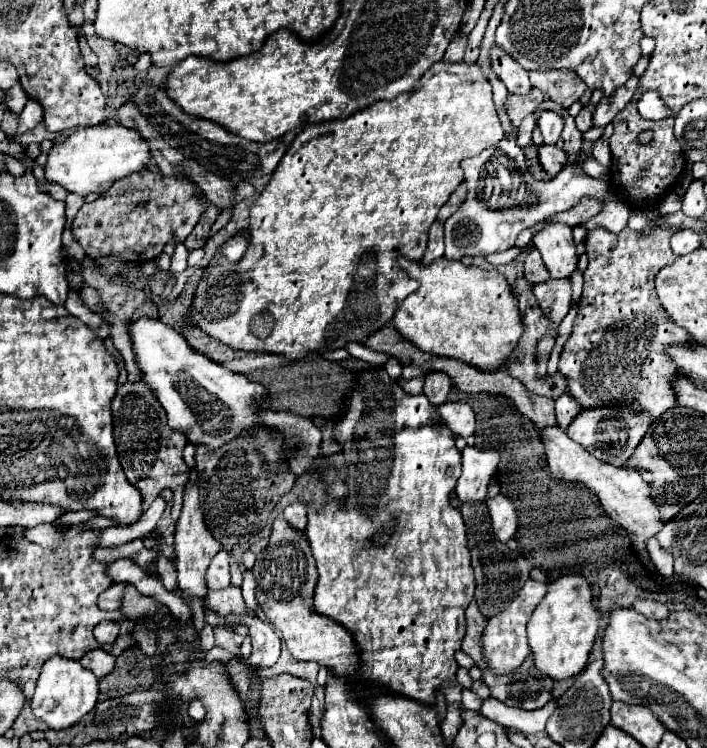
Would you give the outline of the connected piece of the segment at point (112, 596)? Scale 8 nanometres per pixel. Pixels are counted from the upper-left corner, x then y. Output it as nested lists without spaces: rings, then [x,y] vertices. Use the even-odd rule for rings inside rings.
[[[126,582],[115,583],[112,587],[101,593],[97,602],[99,609],[105,611],[118,609],[124,596],[124,588],[126,584]]]

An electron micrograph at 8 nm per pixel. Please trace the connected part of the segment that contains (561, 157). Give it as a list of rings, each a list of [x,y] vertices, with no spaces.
[[[541,145],[539,147],[539,163],[551,177],[555,177],[563,169],[565,161],[567,161],[567,155],[557,145]]]

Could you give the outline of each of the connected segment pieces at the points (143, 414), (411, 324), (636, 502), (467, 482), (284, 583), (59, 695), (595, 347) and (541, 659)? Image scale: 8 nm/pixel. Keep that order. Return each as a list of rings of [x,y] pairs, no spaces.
[[[139,381],[125,383],[119,387],[113,399],[113,435],[117,445],[117,455],[123,465],[123,471],[133,487],[141,491],[143,511],[149,509],[153,499],[163,491],[171,489],[175,493],[175,505],[171,517],[176,524],[183,507],[183,490],[189,481],[189,469],[183,461],[183,449],[187,445],[185,435],[167,427],[167,417],[155,395]]]
[[[445,257],[433,261],[429,267],[419,263],[409,263],[405,259],[401,261],[401,265],[409,273],[409,277],[419,281],[419,289],[411,293],[397,307],[397,313],[393,317],[393,325],[397,325],[397,331],[405,339],[409,339],[425,353],[431,353],[437,357],[453,357],[481,371],[501,369],[505,367],[507,361],[511,361],[513,349],[517,347],[523,333],[523,323],[519,315],[517,297],[501,273],[485,271],[479,267],[465,267],[461,261],[449,261]]]
[[[549,427],[549,429],[539,431],[539,439],[545,445],[545,457],[547,457],[547,465],[553,473],[553,477],[559,481],[567,481],[567,483],[587,485],[599,497],[607,515],[619,527],[623,527],[625,531],[629,531],[635,537],[635,543],[633,543],[635,551],[641,553],[645,559],[649,559],[649,553],[645,549],[647,539],[655,537],[663,529],[665,521],[659,515],[657,503],[651,499],[651,487],[641,479],[641,475],[635,469],[613,467],[609,463],[597,461],[597,457],[593,457],[581,445],[571,441],[567,437],[567,433],[559,427]]]
[[[465,447],[463,453],[463,473],[457,481],[455,495],[461,503],[481,503],[487,495],[487,485],[497,471],[499,453],[479,451],[475,447]]]
[[[279,515],[273,523],[273,533],[269,547],[259,555],[253,575],[257,581],[257,601],[265,617],[281,631],[289,653],[297,659],[313,659],[319,665],[329,667],[329,671],[337,673],[339,677],[353,679],[359,671],[359,657],[357,647],[349,631],[345,631],[339,623],[331,621],[313,611],[313,589],[317,583],[317,569],[315,559],[311,555],[311,547],[303,533],[295,531],[283,515]]]
[[[53,655],[43,665],[43,671],[37,679],[35,693],[29,699],[29,707],[37,719],[49,725],[49,729],[55,729],[55,731],[67,729],[95,707],[97,695],[99,695],[97,683],[99,679],[89,669],[85,669],[79,661],[67,659],[63,655]]]
[[[655,227],[647,235],[639,231],[623,229],[621,233],[609,233],[607,229],[587,231],[585,247],[589,257],[589,267],[585,269],[585,285],[583,297],[579,301],[577,319],[573,323],[573,333],[567,339],[561,359],[559,371],[567,379],[567,391],[583,409],[609,407],[609,405],[625,405],[631,409],[641,409],[651,413],[651,417],[661,417],[665,411],[677,407],[673,381],[683,377],[681,369],[673,365],[667,355],[669,345],[691,345],[689,333],[675,323],[665,323],[669,319],[667,311],[657,299],[653,279],[665,267],[671,265],[677,255],[671,251],[669,237],[681,227]]]
[[[581,575],[559,577],[549,585],[545,599],[535,609],[527,625],[529,647],[535,659],[535,667],[545,675],[555,677],[555,681],[579,675],[587,665],[599,625],[601,617],[593,603],[593,595],[587,581]]]

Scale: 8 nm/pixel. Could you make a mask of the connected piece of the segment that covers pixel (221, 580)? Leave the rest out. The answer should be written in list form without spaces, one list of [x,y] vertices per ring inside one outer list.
[[[219,551],[209,569],[207,569],[207,587],[209,589],[225,589],[231,585],[231,573],[229,573],[229,553]]]

